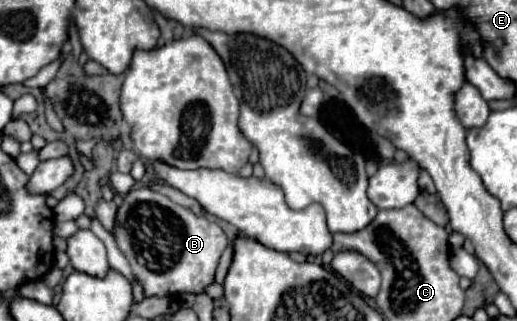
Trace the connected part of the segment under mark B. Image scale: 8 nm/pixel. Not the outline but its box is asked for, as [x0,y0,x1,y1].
[112,187,230,299]

